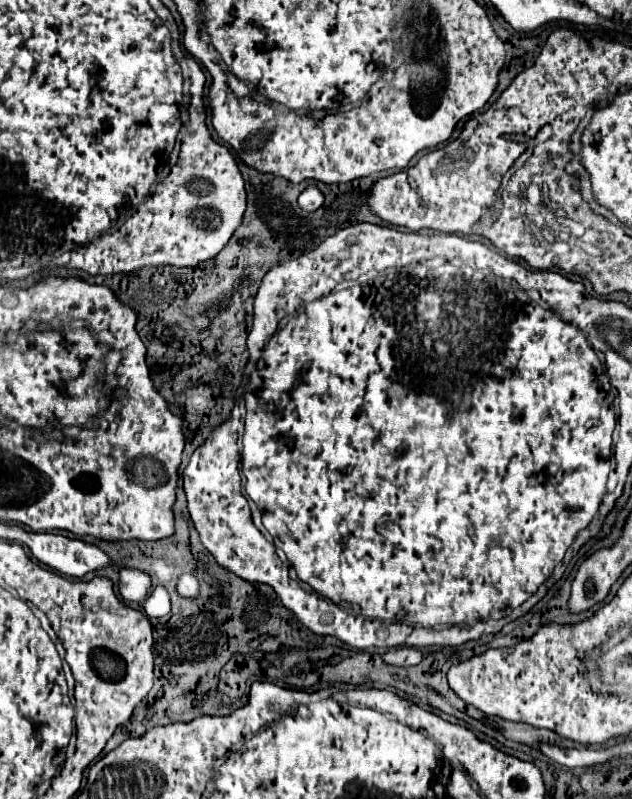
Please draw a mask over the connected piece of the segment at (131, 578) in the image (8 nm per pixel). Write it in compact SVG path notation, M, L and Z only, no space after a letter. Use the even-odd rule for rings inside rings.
M123 567L121 569L121 597L125 601L142 602L148 595L148 590L151 587L149 575L139 569L129 569Z

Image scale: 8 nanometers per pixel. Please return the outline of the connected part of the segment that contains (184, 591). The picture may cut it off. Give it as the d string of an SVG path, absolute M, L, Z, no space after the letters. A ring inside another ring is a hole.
M185 573L185 575L179 577L179 583L177 583L179 595L183 595L183 597L195 597L197 589L199 589L199 583L189 573Z

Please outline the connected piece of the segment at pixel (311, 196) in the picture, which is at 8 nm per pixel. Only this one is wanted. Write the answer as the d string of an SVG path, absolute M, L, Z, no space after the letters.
M309 185L301 195L299 195L299 205L305 211L317 211L323 205L323 193L317 185Z

